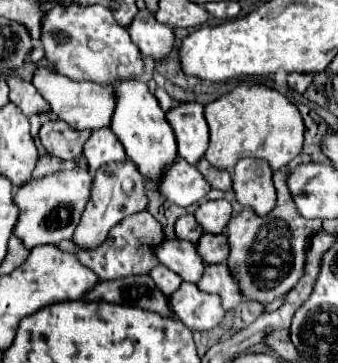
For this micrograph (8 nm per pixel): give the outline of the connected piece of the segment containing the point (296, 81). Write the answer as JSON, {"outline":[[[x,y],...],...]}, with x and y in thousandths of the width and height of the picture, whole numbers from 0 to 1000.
{"outline":[[[873,198],[873,204],[855,204],[855,209],[849,209],[849,231],[855,231],[861,248],[896,259],[896,253],[908,248],[908,237],[920,231],[920,209],[908,209],[908,204],[879,204],[879,198]]]}

